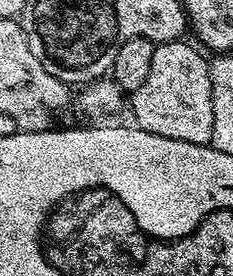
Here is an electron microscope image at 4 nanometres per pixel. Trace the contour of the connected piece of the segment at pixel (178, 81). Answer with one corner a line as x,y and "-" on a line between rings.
181,38
156,45
150,74
146,82
131,93
130,108
132,104
135,127
144,132
178,142
208,146
214,134
212,79
208,73
210,64
207,59
204,61
205,53
195,43
187,44
186,41

